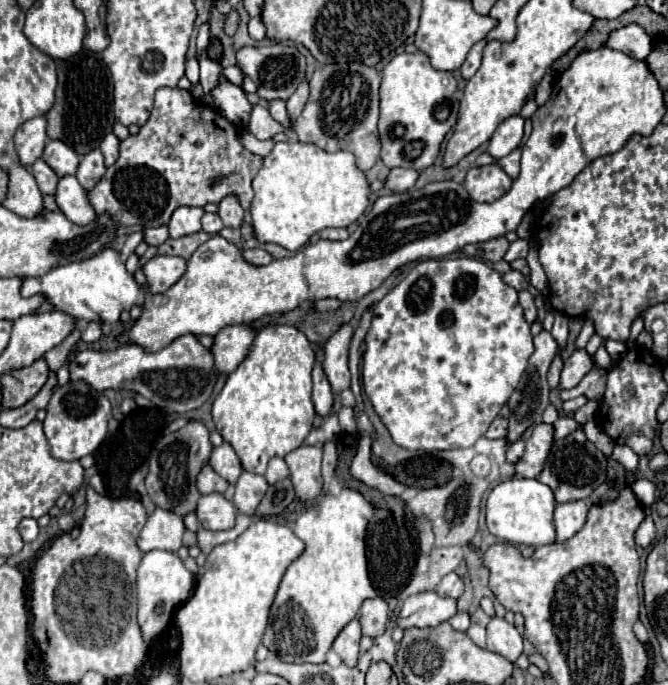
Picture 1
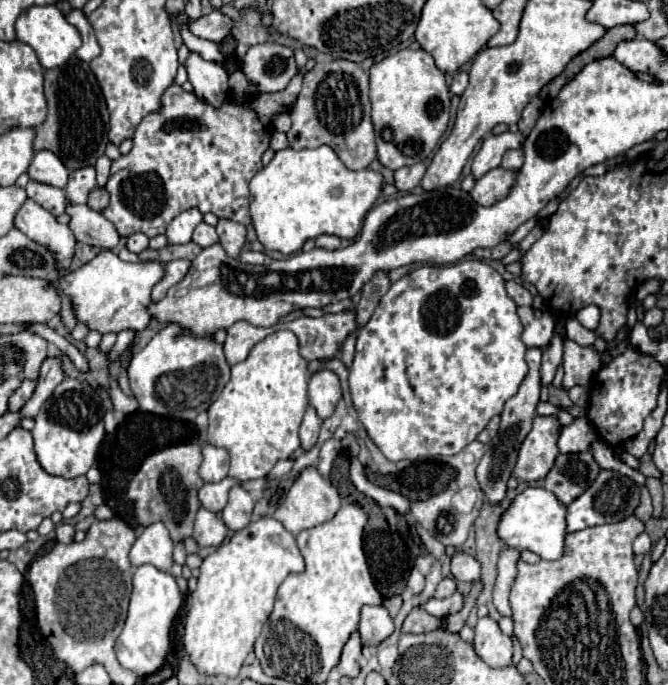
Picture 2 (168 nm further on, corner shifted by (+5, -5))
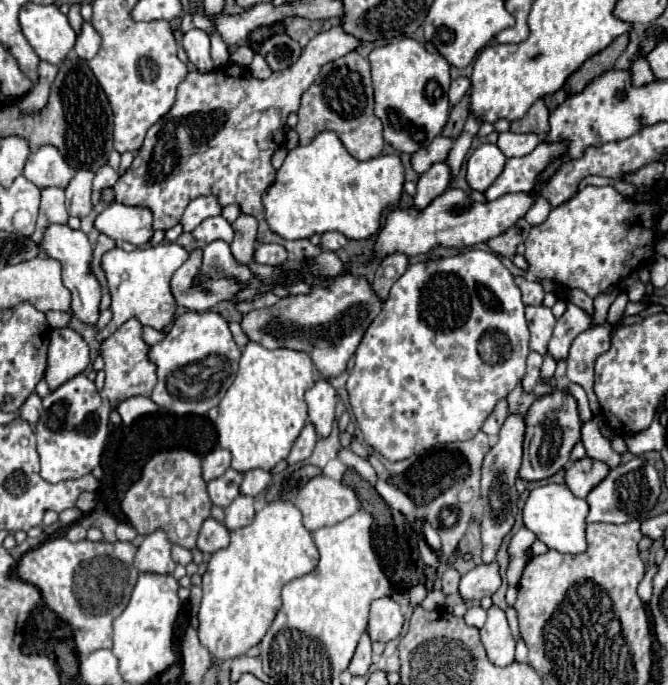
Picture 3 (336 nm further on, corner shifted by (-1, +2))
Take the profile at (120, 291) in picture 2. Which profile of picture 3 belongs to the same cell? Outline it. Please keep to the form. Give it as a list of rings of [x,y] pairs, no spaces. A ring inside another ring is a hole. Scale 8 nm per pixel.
[[[176,242],[148,246],[148,248],[136,248],[132,252],[126,252],[122,248],[112,248],[102,256],[102,268],[106,272],[108,288],[112,294],[112,312],[114,318],[102,332],[96,334],[98,342],[104,342],[110,334],[116,332],[120,324],[124,324],[130,318],[138,318],[142,326],[152,326],[156,330],[164,330],[174,320],[176,312],[176,300],[170,290],[170,278],[172,274],[188,260],[190,252],[182,248]]]

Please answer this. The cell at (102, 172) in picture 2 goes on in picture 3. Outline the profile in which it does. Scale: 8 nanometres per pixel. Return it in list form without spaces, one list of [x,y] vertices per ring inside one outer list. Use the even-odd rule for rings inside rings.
[[[108,164],[102,166],[98,172],[96,172],[96,178],[94,178],[94,184],[92,184],[92,204],[98,206],[100,200],[102,200],[102,190],[104,188],[112,188],[118,180],[118,172],[112,170]]]

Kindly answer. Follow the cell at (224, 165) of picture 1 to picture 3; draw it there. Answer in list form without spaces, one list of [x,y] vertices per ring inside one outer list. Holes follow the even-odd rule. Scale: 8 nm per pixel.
[[[336,24],[330,30],[320,32],[306,44],[300,60],[292,68],[272,72],[272,76],[266,80],[254,78],[248,68],[238,66],[238,64],[226,64],[208,74],[188,72],[186,80],[178,84],[174,106],[164,118],[160,118],[148,130],[144,138],[144,146],[140,148],[132,168],[124,176],[118,178],[114,186],[116,202],[126,204],[126,206],[150,208],[154,214],[154,230],[168,230],[176,226],[182,218],[184,208],[194,198],[208,196],[208,194],[218,196],[222,206],[238,204],[244,214],[260,216],[264,212],[262,194],[274,182],[274,176],[276,176],[276,170],[272,168],[270,158],[280,148],[280,142],[284,142],[286,138],[284,128],[286,128],[288,114],[298,112],[300,96],[316,80],[324,64],[338,60],[340,56],[346,56],[358,46],[360,46],[360,40],[344,32],[342,24]]]

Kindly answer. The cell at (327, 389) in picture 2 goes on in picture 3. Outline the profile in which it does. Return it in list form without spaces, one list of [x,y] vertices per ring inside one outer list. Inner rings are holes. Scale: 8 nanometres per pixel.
[[[318,380],[306,392],[308,404],[308,420],[312,422],[318,438],[326,438],[334,424],[334,406],[336,406],[336,390],[328,380]]]

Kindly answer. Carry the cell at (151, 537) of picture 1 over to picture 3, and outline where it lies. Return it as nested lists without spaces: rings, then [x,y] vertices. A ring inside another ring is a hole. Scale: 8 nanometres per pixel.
[[[162,530],[148,534],[134,558],[134,566],[138,568],[138,572],[172,574],[176,568],[176,562],[170,556],[170,546],[172,544]]]

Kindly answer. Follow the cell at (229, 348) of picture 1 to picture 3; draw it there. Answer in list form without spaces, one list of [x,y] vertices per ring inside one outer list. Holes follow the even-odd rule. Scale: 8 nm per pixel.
[[[344,274],[310,286],[308,294],[284,296],[270,308],[248,312],[242,320],[242,330],[264,348],[290,348],[308,354],[318,372],[330,380],[346,370],[348,358],[356,352],[366,328],[380,314],[382,304],[364,276]]]

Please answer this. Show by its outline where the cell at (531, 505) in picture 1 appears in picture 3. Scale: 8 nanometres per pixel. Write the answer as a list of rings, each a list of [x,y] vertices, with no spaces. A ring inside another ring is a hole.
[[[544,484],[530,492],[524,506],[524,526],[532,530],[550,550],[564,554],[580,554],[586,550],[586,516],[588,502],[576,498],[564,484]]]

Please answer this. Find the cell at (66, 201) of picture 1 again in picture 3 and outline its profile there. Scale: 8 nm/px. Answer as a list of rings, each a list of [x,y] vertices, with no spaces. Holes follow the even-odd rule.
[[[110,204],[94,222],[94,226],[110,236],[116,242],[130,242],[134,246],[144,246],[150,242],[152,230],[152,212],[142,206],[124,206]]]

